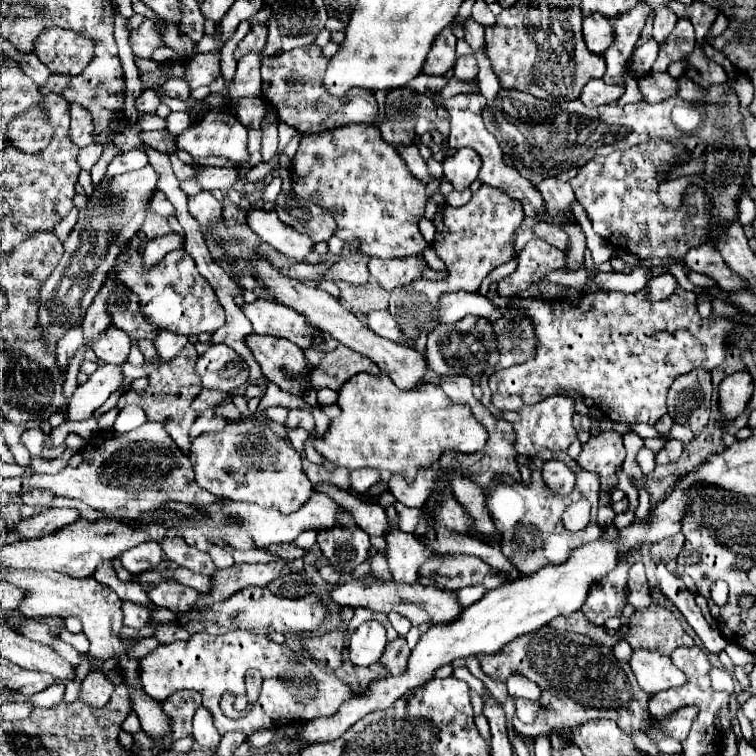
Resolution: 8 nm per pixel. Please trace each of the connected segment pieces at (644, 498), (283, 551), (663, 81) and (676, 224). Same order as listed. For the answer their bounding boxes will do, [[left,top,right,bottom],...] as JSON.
[[635,489,649,519],[269,545,303,559],[637,73,677,103],[571,141,703,257]]

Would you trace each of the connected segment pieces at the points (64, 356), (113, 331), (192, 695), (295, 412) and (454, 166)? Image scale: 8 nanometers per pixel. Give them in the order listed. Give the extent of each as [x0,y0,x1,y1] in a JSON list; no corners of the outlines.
[[57,327,83,369],[91,327,131,365],[161,691,201,739],[287,409,315,431],[443,149,481,191]]

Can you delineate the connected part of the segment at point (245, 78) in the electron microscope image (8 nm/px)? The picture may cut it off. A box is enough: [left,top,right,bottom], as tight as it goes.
[227,53,261,99]

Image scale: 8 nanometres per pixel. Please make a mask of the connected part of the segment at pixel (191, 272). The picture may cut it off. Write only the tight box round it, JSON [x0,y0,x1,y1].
[111,243,225,335]

